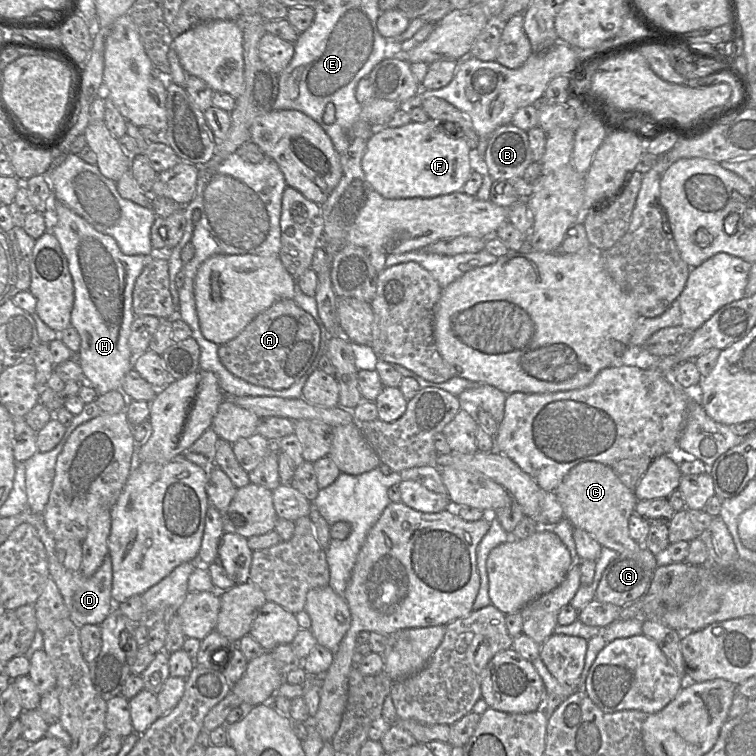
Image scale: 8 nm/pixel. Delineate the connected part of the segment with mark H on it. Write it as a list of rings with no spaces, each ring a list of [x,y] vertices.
[[[53,195],[48,215],[50,217],[48,231],[52,231],[57,237],[68,260],[68,268],[73,280],[74,303],[70,325],[80,336],[79,364],[83,371],[83,378],[99,394],[120,390],[124,376],[133,369],[135,357],[128,345],[131,325],[136,317],[132,307],[133,289],[144,267],[153,260],[153,249],[147,256],[123,254],[114,238],[97,231],[63,202],[53,199]]]

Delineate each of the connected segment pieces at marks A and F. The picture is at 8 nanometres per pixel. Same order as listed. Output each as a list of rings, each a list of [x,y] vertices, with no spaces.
[[[284,299],[257,315],[240,334],[219,346],[218,356],[224,367],[246,382],[283,390],[291,387],[307,372],[320,344],[320,329],[314,318],[293,299]]]
[[[429,118],[424,123],[376,128],[362,158],[362,170],[373,190],[387,199],[434,198],[461,191],[476,169],[474,154],[464,138],[447,134],[445,122]]]

